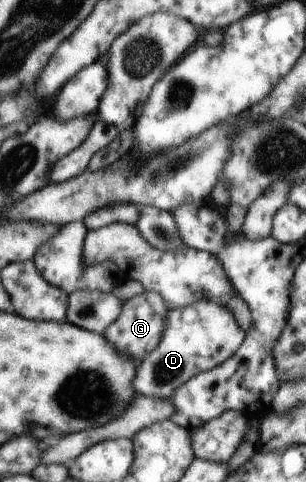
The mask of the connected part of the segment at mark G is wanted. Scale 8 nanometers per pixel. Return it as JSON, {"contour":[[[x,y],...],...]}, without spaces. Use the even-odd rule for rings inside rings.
{"contour":[[[143,291],[125,302],[120,317],[108,328],[105,335],[114,343],[115,348],[130,357],[134,356],[141,362],[158,345],[165,330],[164,321],[167,311],[161,296],[156,292]]]}

